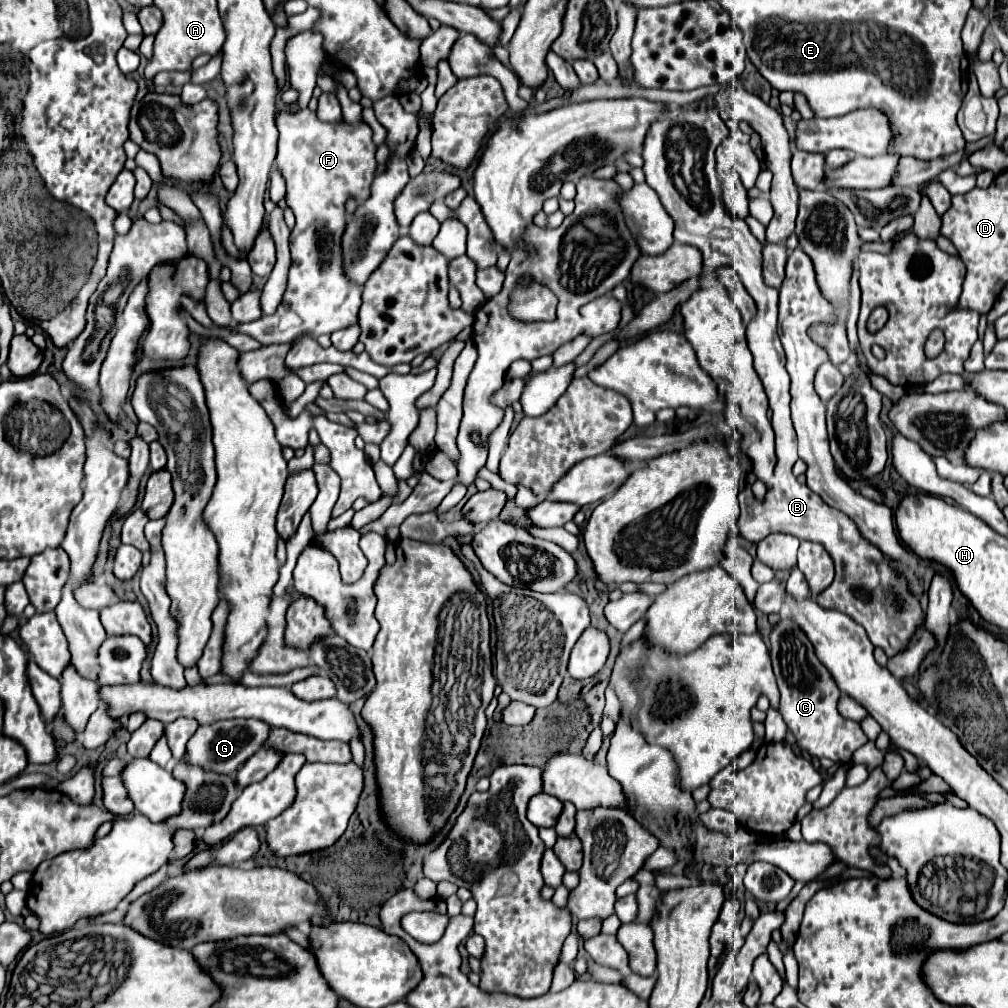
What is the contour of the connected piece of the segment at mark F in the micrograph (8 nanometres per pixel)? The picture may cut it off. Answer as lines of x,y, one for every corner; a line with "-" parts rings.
306,110
300,112
282,112
276,118
278,122
278,156
276,166
286,178
286,204
296,214
296,226
290,234
290,270
288,270
288,282
284,298
272,316
262,316
250,324
236,326
238,332
244,332
252,338
256,338
260,344
284,344
292,342
302,332
312,334
318,338
320,334
332,334
334,330
344,330
358,322
358,308
360,308
360,288
350,284
350,280
344,276
342,270
342,252
340,252
340,236
344,230
344,202
350,196
356,196
358,200
366,200
370,194
370,182
374,180
376,172
376,160
374,152
376,146
372,146
372,130
368,124
326,124
318,122
316,114

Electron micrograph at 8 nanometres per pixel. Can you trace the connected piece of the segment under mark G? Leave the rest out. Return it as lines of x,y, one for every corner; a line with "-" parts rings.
232,718
218,720
210,726
200,726
198,732
188,742
188,762
204,766
204,770
214,770
218,774
236,772
252,754
256,754
270,736
270,724
254,718

